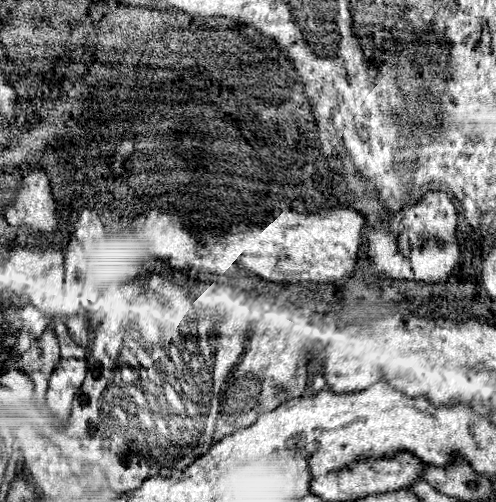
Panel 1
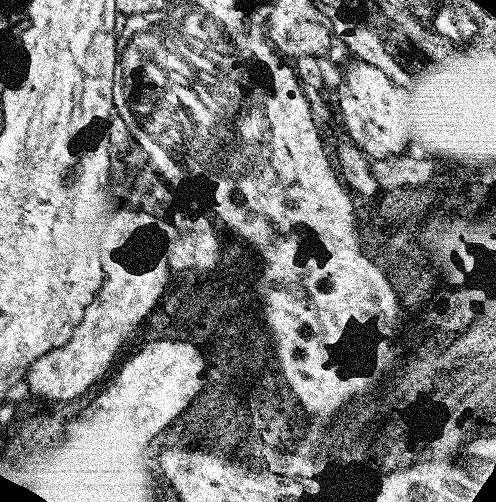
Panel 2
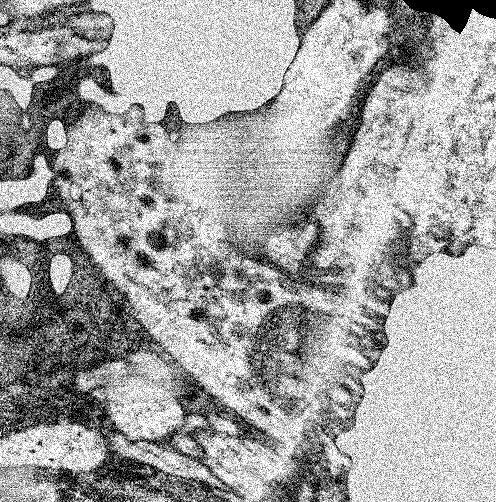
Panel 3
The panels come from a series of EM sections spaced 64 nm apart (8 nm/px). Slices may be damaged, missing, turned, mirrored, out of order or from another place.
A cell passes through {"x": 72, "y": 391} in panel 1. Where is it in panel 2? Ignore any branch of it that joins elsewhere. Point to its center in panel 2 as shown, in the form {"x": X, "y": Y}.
{"x": 298, "y": 27}

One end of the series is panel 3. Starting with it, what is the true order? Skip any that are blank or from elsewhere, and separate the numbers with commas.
3, 2, 1

